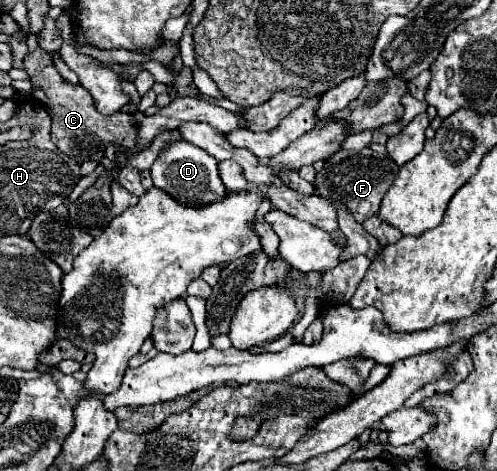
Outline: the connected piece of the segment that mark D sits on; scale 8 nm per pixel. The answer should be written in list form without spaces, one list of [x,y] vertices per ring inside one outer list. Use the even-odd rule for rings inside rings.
[[[177,140],[163,148],[151,166],[153,184],[183,204],[207,204],[225,196],[225,186],[217,174],[217,160],[187,140]]]

